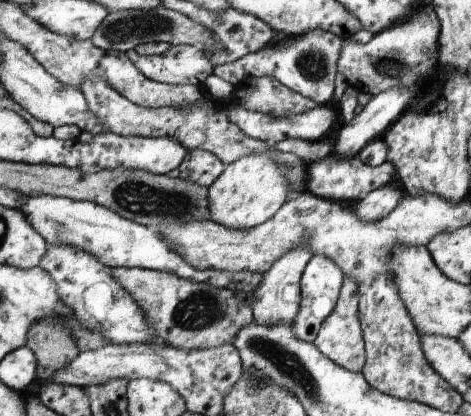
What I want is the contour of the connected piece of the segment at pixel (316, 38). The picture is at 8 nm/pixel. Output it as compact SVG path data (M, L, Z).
M309 31L304 35L285 36L285 43L263 47L257 52L246 54L237 60L212 67L212 74L230 85L237 85L245 76L271 76L283 86L301 96L309 97L317 105L325 105L333 96L333 74L335 60L340 58L341 40L332 32Z

